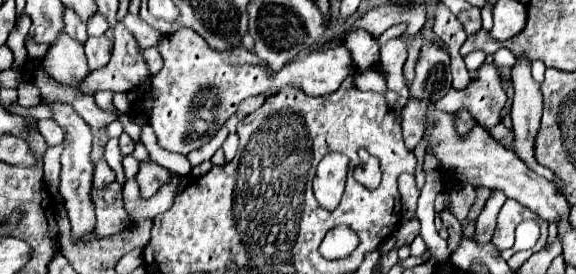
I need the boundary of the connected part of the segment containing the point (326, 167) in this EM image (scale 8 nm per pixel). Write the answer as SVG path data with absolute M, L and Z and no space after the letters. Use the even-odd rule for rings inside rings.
M338 152L326 154L320 160L314 176L314 196L322 204L322 208L336 208L340 204L346 184L348 164L350 158Z

